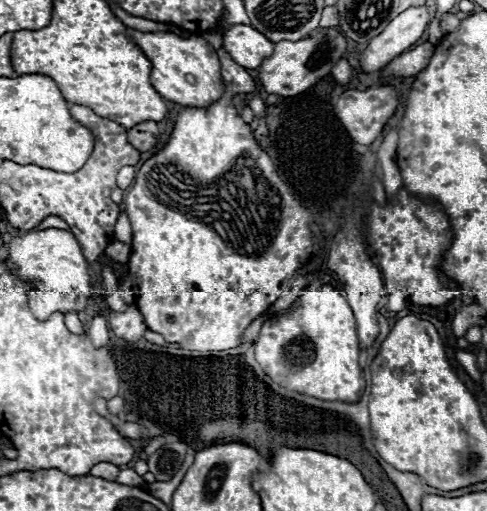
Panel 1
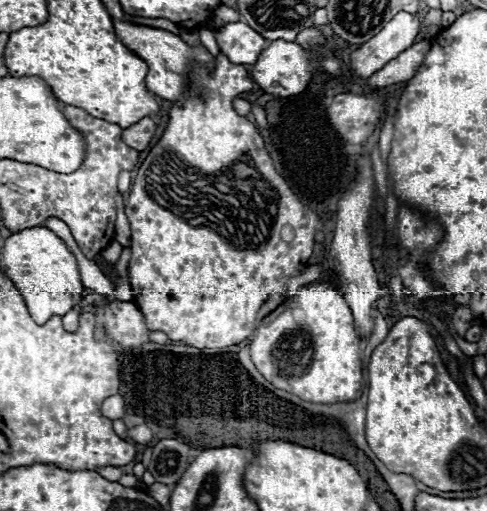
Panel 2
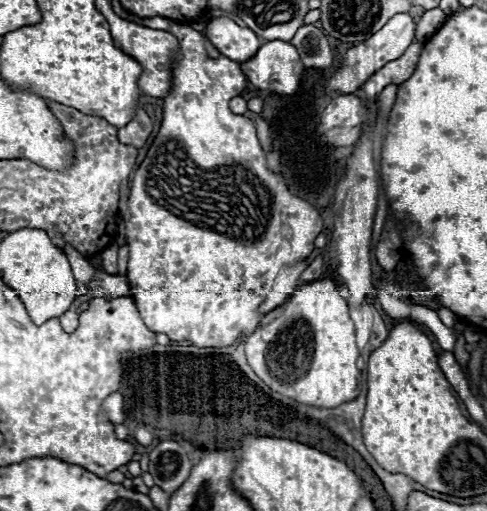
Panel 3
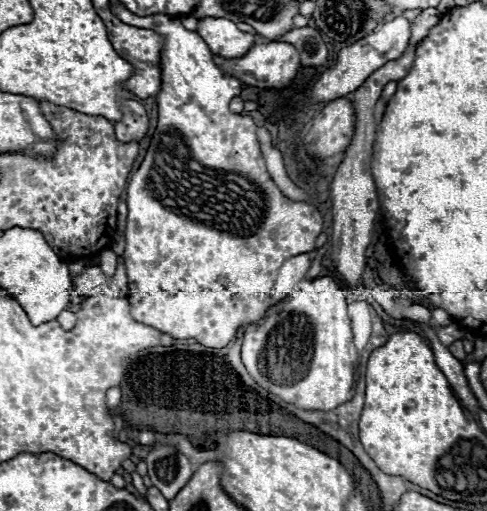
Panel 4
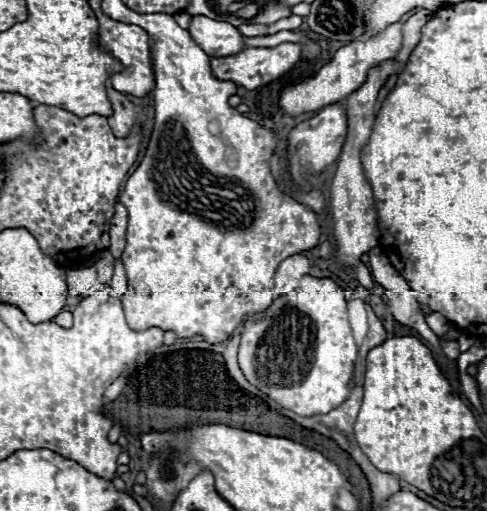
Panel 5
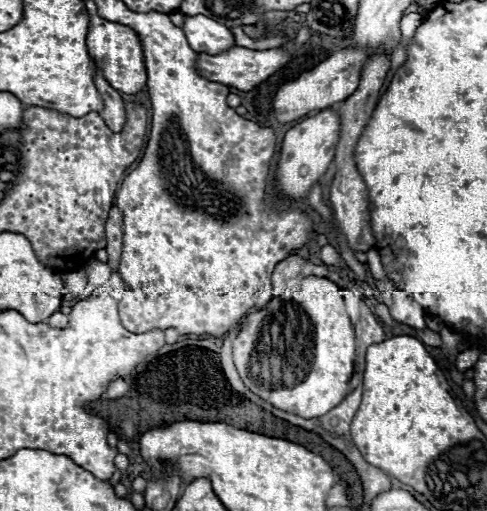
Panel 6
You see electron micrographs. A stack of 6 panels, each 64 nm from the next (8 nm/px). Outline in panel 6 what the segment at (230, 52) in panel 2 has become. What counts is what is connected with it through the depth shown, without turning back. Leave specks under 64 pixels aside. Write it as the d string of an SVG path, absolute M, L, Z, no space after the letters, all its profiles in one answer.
M202 14L186 16L182 30L184 30L190 46L196 52L218 54L218 52L226 52L236 46L234 34L226 24L210 20Z

